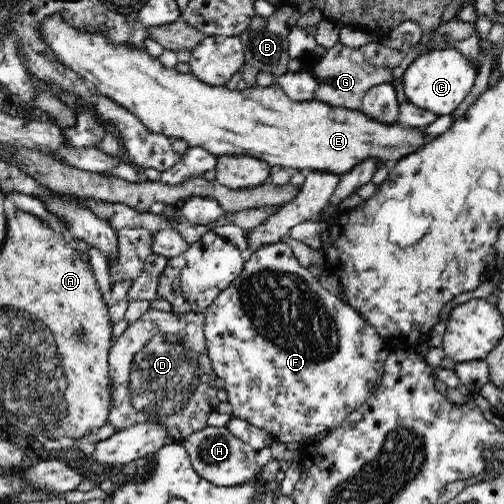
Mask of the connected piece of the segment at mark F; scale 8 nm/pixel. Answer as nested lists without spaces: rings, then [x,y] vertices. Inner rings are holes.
[[[283,241],[262,245],[252,254],[250,260],[245,262],[242,273],[230,283],[226,290],[222,291],[204,310],[204,338],[208,347],[208,357],[214,367],[215,373],[225,382],[224,389],[228,395],[228,403],[232,405],[232,415],[254,426],[268,431],[276,441],[299,442],[313,437],[322,432],[336,428],[343,420],[356,411],[366,400],[373,396],[378,382],[384,374],[384,364],[388,354],[392,351],[385,344],[385,340],[378,334],[378,331],[364,320],[341,296],[331,294],[322,287],[317,276],[311,274],[306,267],[300,266],[298,258],[294,256],[290,246]]]

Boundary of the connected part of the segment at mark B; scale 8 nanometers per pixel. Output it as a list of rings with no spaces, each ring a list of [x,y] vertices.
[[[288,3],[277,8],[272,16],[254,16],[248,28],[239,34],[247,63],[260,72],[270,72],[274,78],[288,72],[288,18],[292,8]]]

